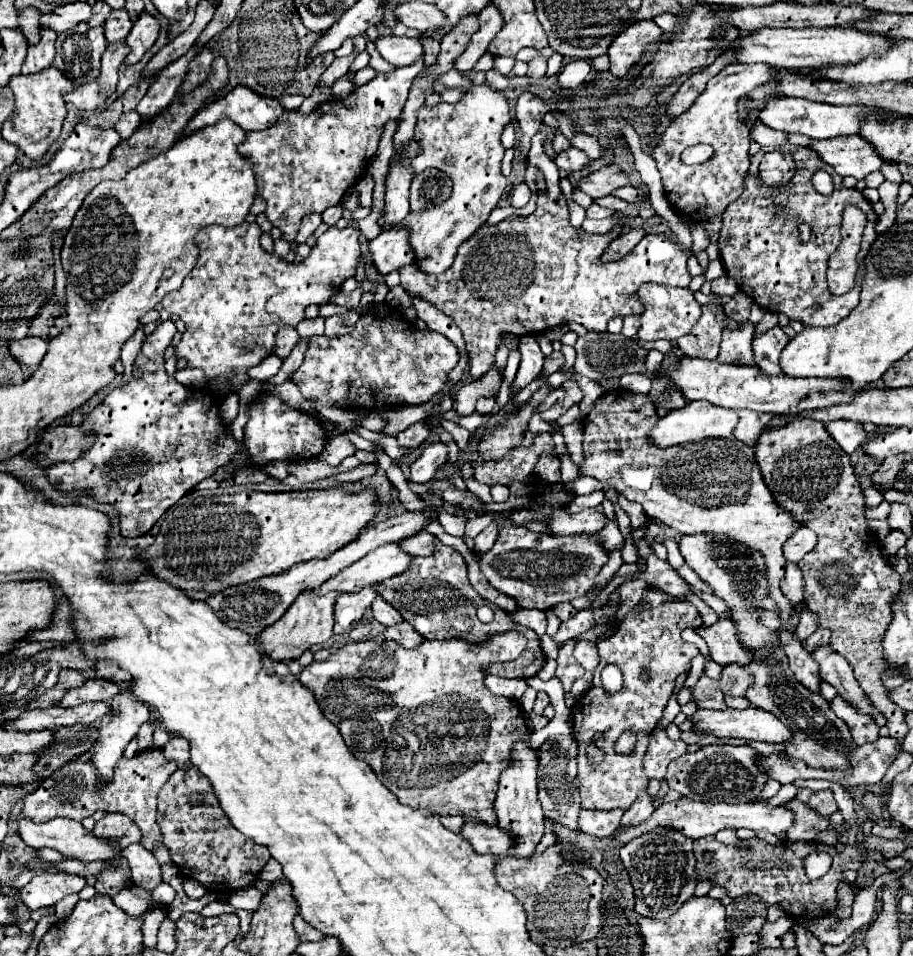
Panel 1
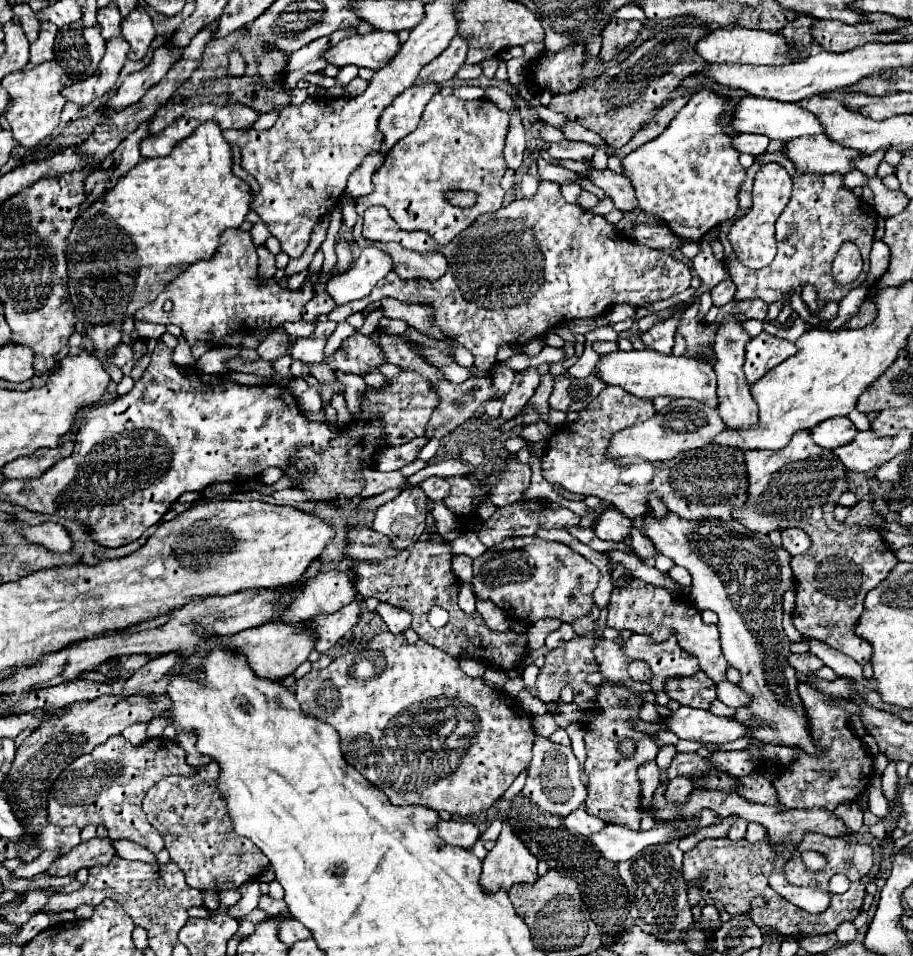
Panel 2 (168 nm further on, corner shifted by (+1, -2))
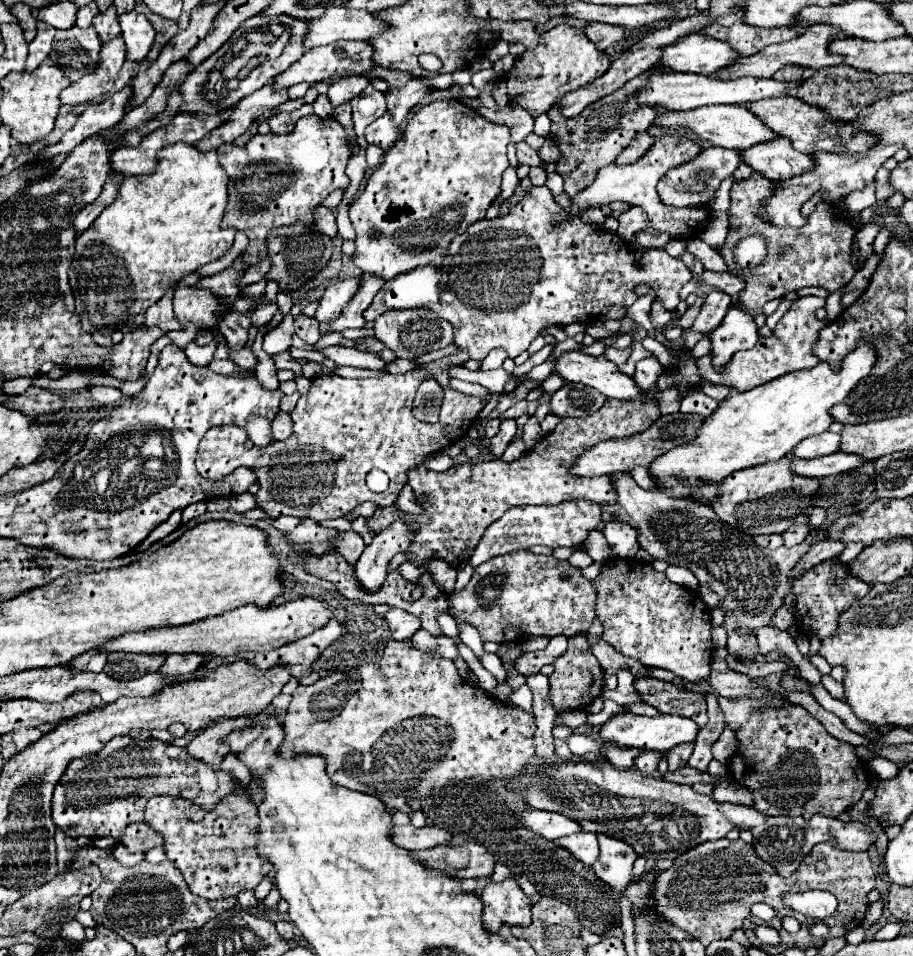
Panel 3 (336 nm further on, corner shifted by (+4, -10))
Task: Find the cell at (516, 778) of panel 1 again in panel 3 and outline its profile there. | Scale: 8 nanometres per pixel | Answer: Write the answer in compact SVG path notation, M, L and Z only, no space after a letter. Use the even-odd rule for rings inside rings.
M508 878L504 882L488 882L482 890L482 902L484 902L484 926L490 932L496 932L500 924L530 924L530 898L522 892L520 884L514 878Z

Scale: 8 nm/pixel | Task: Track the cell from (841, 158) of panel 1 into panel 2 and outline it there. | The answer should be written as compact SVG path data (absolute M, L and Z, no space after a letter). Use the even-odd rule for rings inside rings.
M825 134L793 138L785 144L783 152L801 174L845 174L853 170L851 160L859 154L851 148L831 142Z

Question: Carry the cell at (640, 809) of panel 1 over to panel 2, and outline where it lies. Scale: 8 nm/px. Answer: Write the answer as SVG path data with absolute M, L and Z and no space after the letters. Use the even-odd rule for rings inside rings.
M655 760L641 764L641 768L639 768L639 780L641 780L641 794L643 794L645 802L649 802L649 796L653 796L655 788L659 786L659 782L661 782L659 776L661 776L661 770L659 770L659 766L657 766Z

